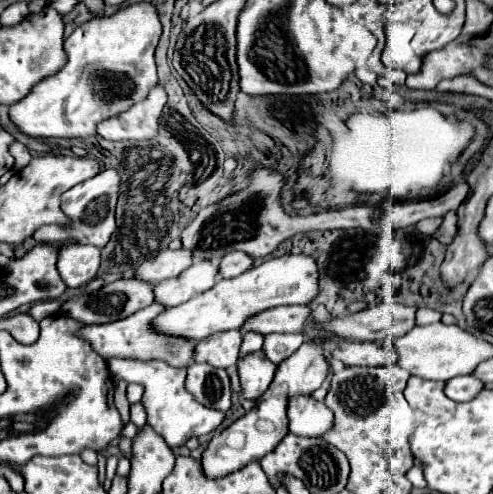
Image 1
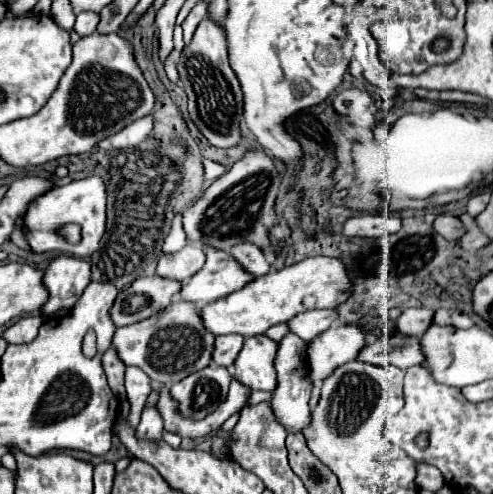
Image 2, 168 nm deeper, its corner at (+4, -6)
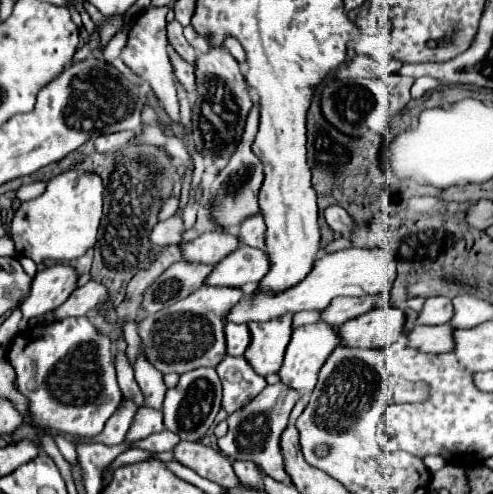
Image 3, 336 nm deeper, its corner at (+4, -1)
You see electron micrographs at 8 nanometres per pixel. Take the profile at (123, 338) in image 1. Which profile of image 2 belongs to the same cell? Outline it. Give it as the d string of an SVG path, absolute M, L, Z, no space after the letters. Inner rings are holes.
M175 300L167 310L161 310L143 322L117 328L113 336L113 346L127 366L139 366L153 382L165 386L207 368L211 364L213 344L215 334L205 330L197 304L183 300Z

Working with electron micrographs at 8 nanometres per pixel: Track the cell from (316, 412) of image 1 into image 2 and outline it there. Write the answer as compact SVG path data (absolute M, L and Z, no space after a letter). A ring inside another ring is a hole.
M287 334L279 342L279 350L275 356L275 370L277 370L277 388L273 390L273 412L279 418L279 422L289 430L289 432L301 432L303 426L309 424L309 398L313 390L313 382L309 378L309 368L307 368L307 342L303 342L297 334Z

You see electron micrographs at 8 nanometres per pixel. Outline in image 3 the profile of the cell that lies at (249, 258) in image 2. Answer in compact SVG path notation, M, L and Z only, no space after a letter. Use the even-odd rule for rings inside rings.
M261 215L249 217L247 221L243 221L243 225L239 225L239 233L237 239L243 245L255 247L255 249L265 249L265 223Z

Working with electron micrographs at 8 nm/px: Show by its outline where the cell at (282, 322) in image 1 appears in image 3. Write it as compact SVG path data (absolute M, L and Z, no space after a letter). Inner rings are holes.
M389 293L385 295L369 295L369 297L335 297L331 301L331 305L327 305L323 311L321 311L321 321L325 321L327 325L331 327L339 327L343 325L345 321L353 319L353 317L359 317L363 315L365 311L369 311L375 301L383 301L387 303L389 301Z

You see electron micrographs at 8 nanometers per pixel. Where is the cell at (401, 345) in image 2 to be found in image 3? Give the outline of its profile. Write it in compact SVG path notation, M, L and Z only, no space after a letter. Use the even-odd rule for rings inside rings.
M417 325L407 333L407 347L423 353L449 353L451 351L451 325L427 327Z

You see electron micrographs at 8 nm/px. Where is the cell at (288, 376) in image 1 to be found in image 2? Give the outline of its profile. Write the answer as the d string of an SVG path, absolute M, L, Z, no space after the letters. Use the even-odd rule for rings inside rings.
M341 324L331 326L315 340L309 342L307 362L311 368L311 380L319 382L327 378L337 366L355 360L359 350L365 346L367 334L361 326Z

